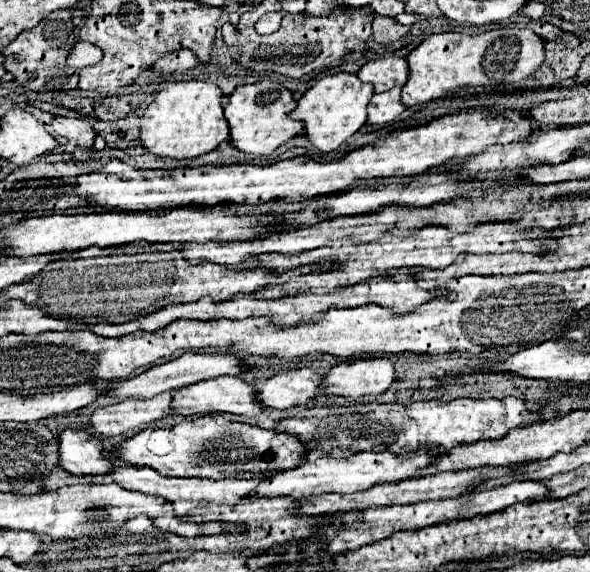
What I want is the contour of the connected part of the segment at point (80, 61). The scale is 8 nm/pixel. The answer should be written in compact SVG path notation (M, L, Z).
M78 42L74 46L74 50L68 54L66 62L68 62L68 66L84 68L84 66L90 66L90 64L100 62L100 58L102 58L102 50L100 48L90 46L88 42Z

